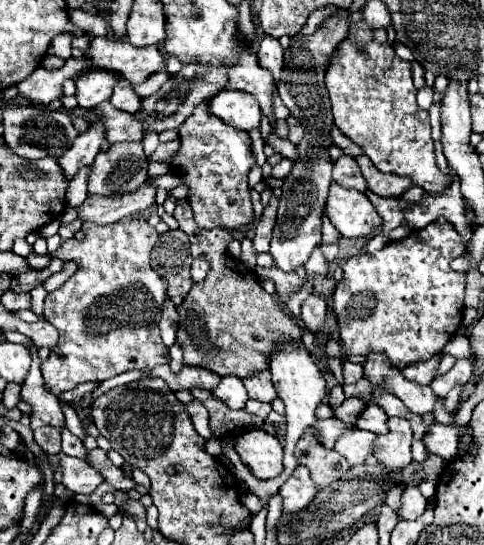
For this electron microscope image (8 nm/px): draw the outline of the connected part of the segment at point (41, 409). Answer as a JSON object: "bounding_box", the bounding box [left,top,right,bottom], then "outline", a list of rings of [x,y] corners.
{"bounding_box":[20,345,64,429],"outline":[[[30,345],[30,353],[32,353],[32,367],[28,371],[28,377],[22,385],[20,391],[20,399],[24,403],[30,405],[30,429],[38,429],[42,425],[52,425],[56,429],[64,427],[64,413],[60,407],[60,401],[56,395],[52,395],[46,389],[46,383],[42,379],[40,373],[40,357],[38,357],[38,347]]]}

